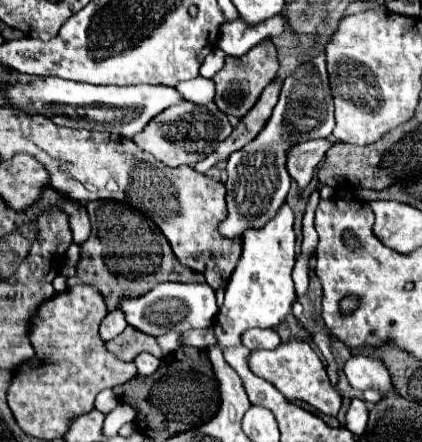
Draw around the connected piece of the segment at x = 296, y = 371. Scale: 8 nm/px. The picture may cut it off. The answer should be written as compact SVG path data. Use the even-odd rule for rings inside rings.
M290 340L286 344L280 344L276 350L254 350L248 362L250 362L250 370L256 376L272 382L288 400L304 400L328 416L338 414L342 398L336 392L336 388L330 384L326 366L322 364L320 356L310 348L308 342Z

